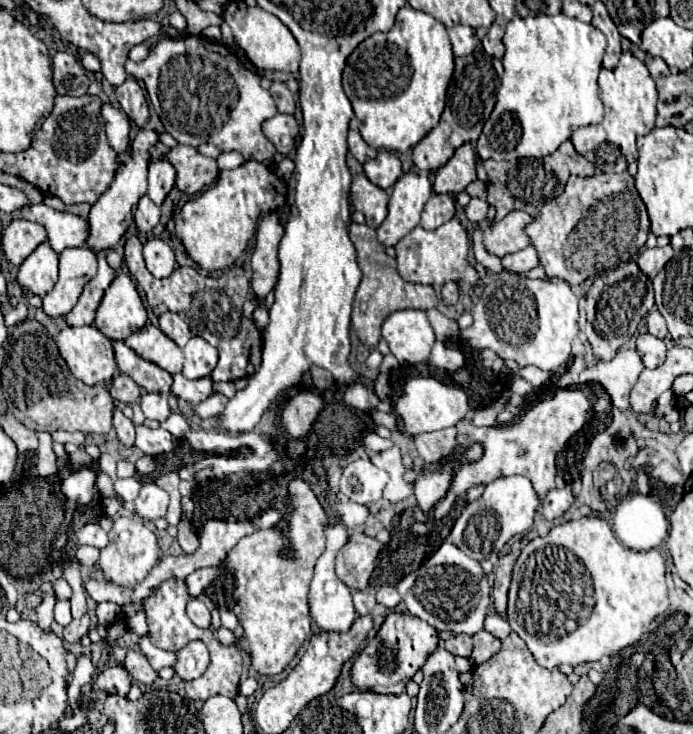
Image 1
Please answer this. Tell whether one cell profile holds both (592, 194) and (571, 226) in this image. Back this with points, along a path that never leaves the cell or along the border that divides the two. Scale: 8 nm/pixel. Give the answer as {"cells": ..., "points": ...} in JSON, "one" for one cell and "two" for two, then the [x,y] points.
{"cells":"one","points":[[579,208]]}

